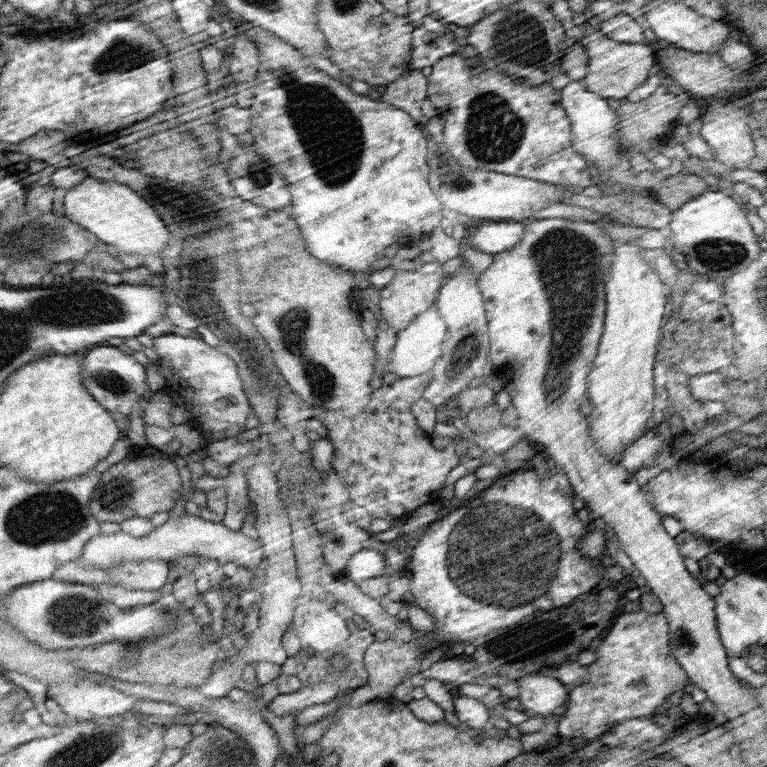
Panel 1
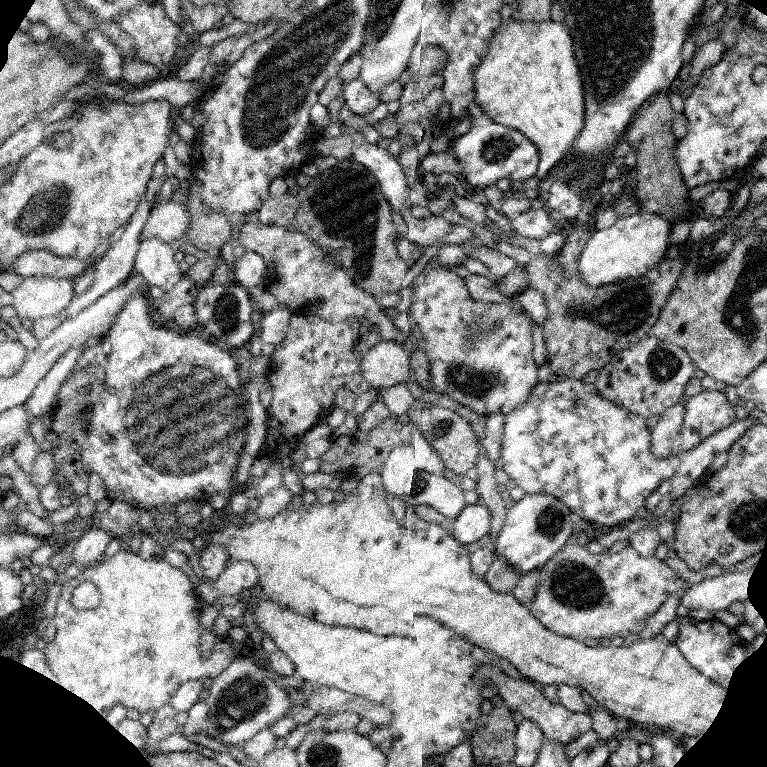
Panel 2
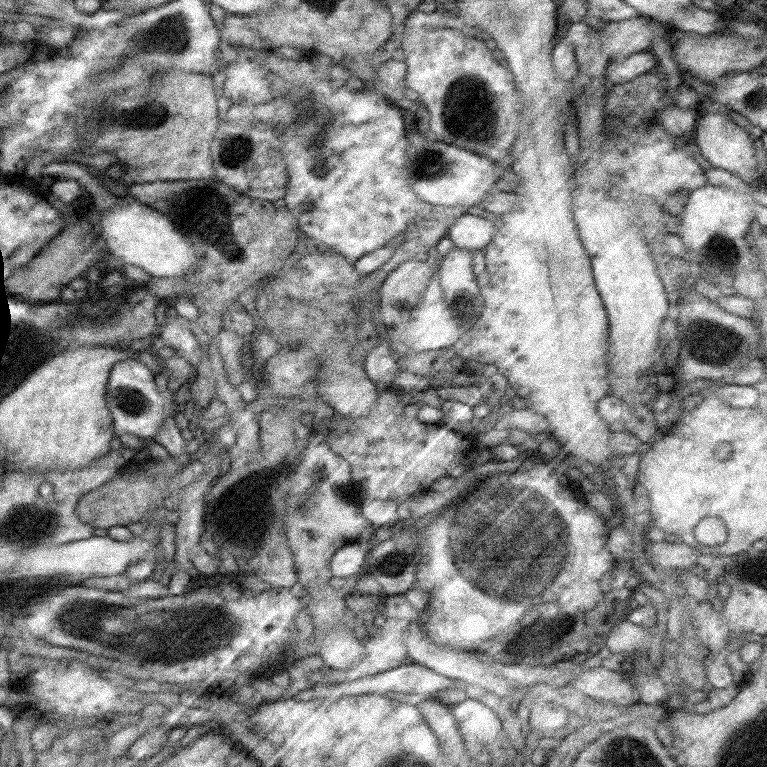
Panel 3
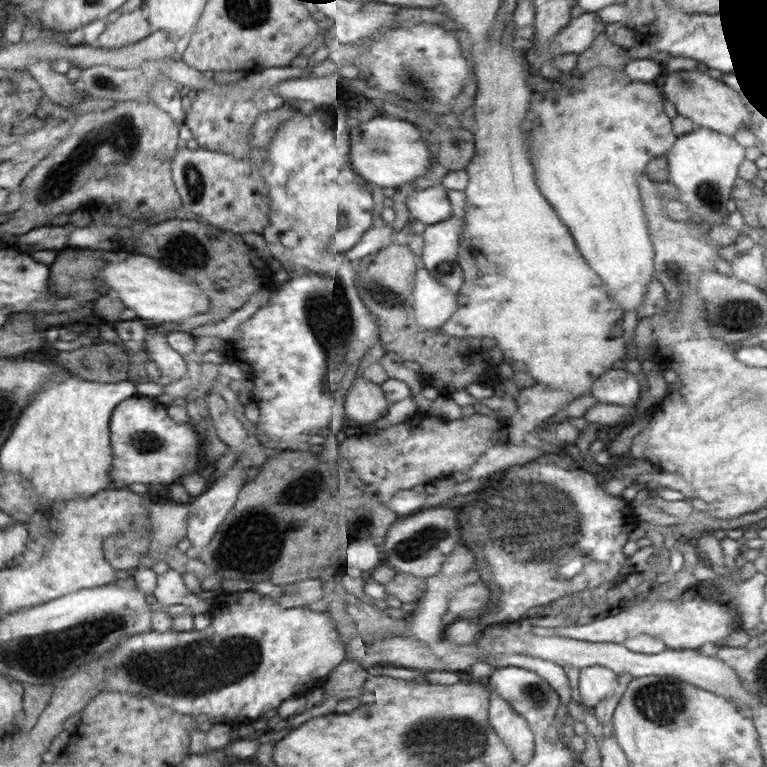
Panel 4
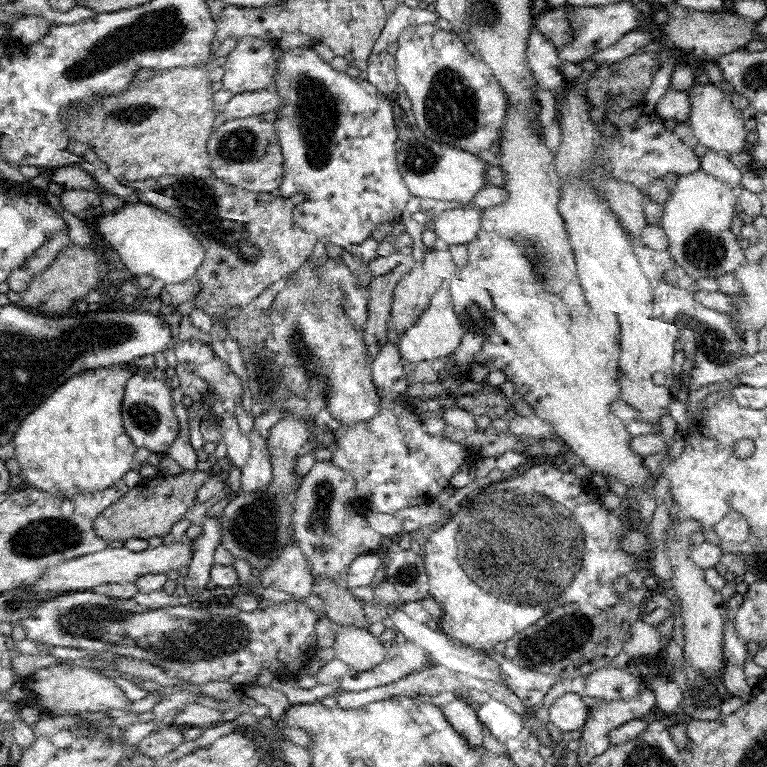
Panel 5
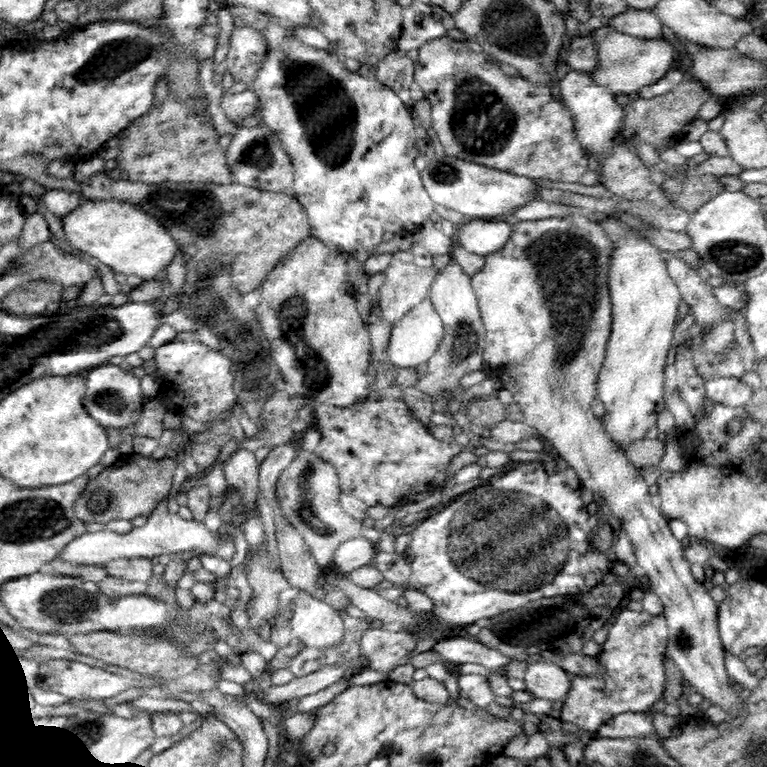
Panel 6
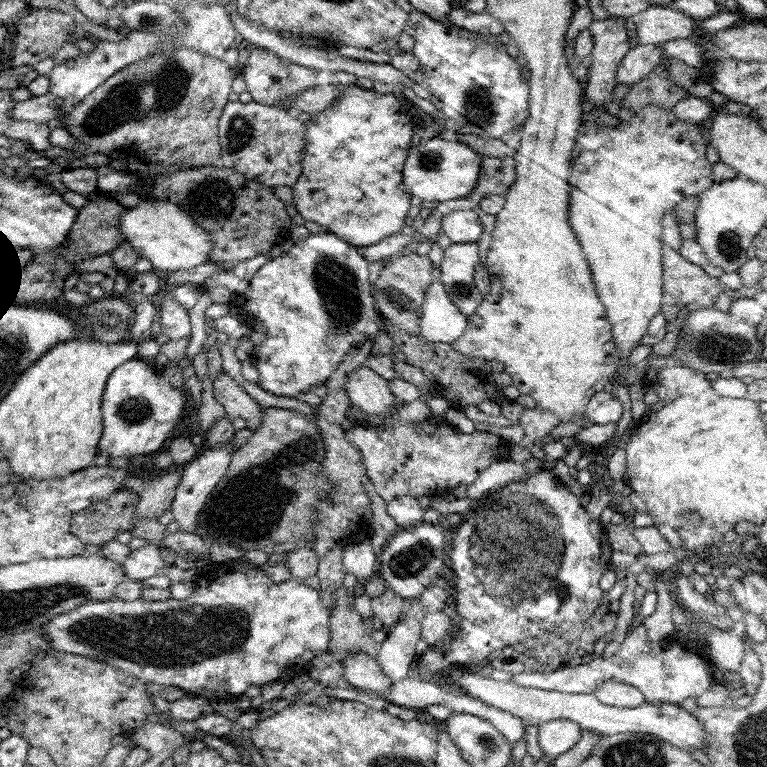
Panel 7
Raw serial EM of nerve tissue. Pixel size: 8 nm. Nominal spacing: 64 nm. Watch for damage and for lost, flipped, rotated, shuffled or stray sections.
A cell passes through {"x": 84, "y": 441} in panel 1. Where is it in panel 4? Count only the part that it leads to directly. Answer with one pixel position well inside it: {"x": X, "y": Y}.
{"x": 63, "y": 446}

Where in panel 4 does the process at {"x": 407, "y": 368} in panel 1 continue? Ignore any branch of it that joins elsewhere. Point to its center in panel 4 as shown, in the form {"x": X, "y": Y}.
{"x": 436, "y": 305}

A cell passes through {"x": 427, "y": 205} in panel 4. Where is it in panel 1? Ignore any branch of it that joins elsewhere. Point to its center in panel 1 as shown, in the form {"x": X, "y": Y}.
{"x": 495, "y": 237}

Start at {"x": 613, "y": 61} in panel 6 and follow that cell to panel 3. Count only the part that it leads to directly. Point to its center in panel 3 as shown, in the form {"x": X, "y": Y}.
{"x": 621, "y": 39}

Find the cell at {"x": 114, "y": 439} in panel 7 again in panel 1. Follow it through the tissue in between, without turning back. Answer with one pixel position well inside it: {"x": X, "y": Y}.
{"x": 113, "y": 377}

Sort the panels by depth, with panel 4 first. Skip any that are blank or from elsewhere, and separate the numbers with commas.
4, 7, 2, 3, 5, 6, 1

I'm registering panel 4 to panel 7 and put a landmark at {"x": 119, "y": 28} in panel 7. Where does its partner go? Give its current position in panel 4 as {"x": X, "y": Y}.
{"x": 75, "y": 92}

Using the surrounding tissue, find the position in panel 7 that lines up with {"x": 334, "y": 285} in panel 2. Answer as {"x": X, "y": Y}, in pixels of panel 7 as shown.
{"x": 332, "y": 466}

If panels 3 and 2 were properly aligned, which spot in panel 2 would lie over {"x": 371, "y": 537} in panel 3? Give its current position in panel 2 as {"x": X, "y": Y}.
{"x": 259, "y": 305}

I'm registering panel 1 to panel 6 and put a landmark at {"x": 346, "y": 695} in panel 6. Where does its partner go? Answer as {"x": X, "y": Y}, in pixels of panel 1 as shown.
{"x": 350, "y": 706}

